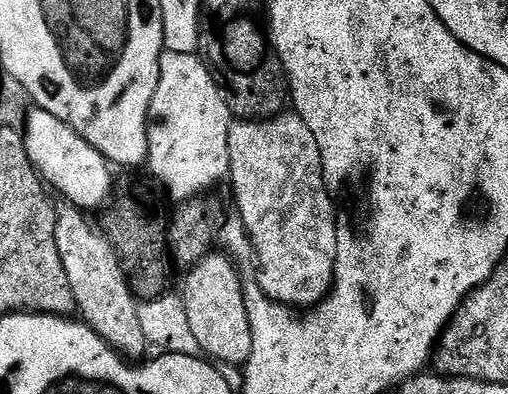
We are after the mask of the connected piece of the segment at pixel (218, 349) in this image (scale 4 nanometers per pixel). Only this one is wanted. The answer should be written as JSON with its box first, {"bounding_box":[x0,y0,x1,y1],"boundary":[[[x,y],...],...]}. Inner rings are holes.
{"bounding_box":[181,253,253,365],"boundary":[[[212,253],[206,255],[195,267],[186,272],[187,284],[181,290],[185,311],[188,313],[190,328],[197,337],[202,354],[208,360],[218,364],[245,365],[253,353],[253,333],[249,325],[249,313],[243,292],[244,276],[239,276],[236,260],[226,253]]]}

